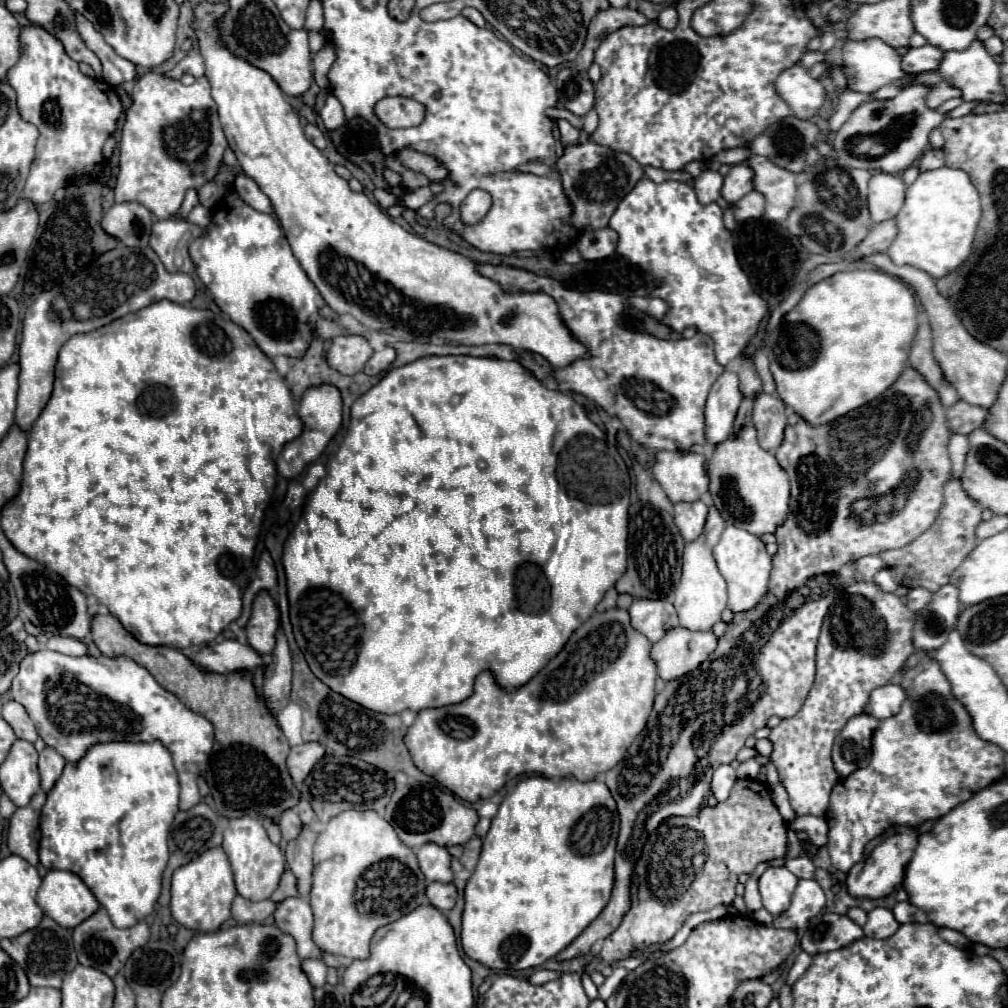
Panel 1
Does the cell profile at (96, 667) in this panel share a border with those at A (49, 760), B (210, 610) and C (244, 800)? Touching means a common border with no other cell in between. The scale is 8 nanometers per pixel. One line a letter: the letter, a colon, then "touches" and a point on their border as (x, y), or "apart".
A: touches (58, 752)
B: apart
C: touches (174, 696)

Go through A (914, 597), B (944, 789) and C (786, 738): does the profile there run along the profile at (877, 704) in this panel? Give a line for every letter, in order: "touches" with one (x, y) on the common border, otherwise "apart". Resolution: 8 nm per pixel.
A: apart
B: touches (902, 703)
C: touches (873, 690)

